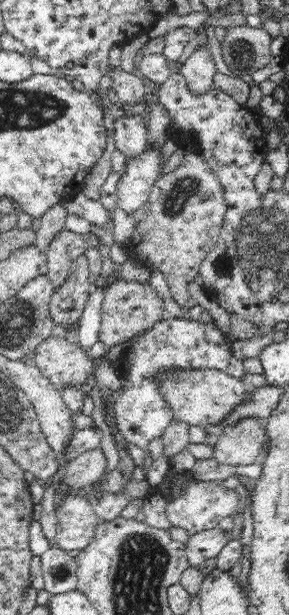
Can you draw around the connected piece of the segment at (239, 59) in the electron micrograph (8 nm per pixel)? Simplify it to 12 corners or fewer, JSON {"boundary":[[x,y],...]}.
{"boundary":[[247,24],[226,29],[222,56],[235,77],[271,61],[273,37]]}

